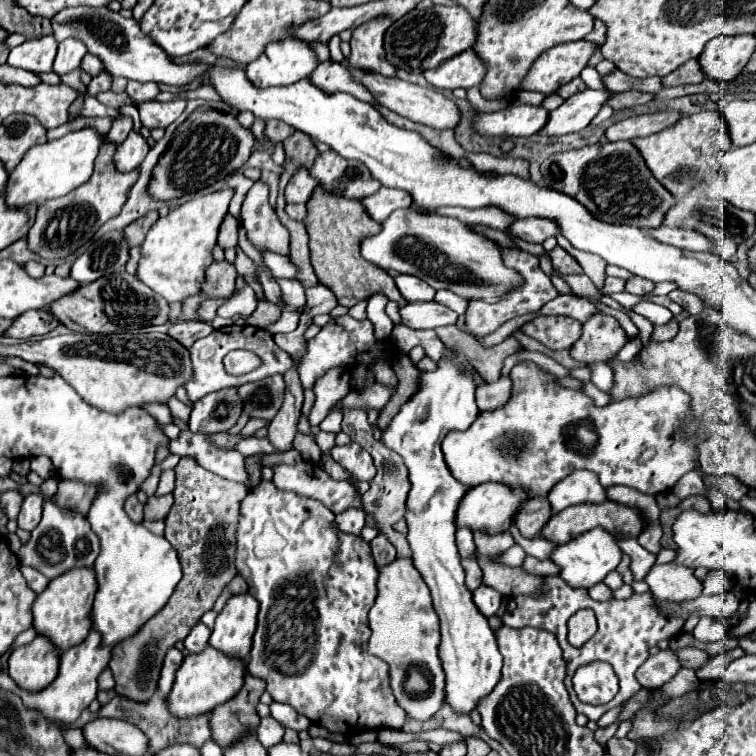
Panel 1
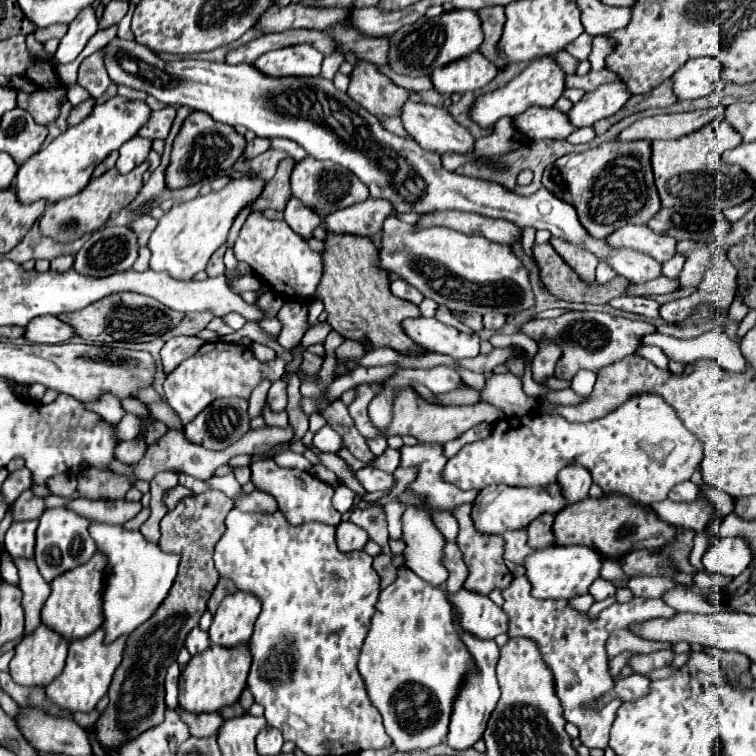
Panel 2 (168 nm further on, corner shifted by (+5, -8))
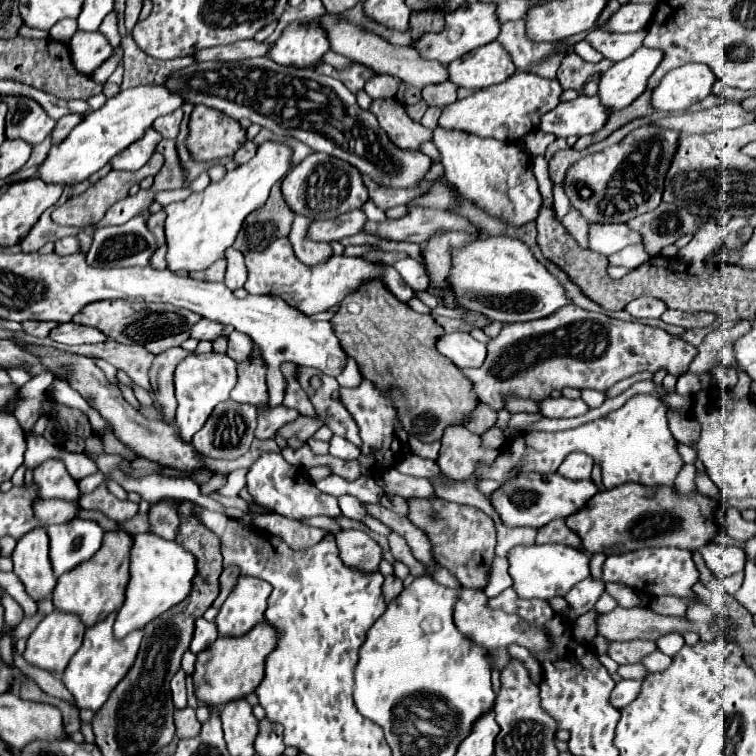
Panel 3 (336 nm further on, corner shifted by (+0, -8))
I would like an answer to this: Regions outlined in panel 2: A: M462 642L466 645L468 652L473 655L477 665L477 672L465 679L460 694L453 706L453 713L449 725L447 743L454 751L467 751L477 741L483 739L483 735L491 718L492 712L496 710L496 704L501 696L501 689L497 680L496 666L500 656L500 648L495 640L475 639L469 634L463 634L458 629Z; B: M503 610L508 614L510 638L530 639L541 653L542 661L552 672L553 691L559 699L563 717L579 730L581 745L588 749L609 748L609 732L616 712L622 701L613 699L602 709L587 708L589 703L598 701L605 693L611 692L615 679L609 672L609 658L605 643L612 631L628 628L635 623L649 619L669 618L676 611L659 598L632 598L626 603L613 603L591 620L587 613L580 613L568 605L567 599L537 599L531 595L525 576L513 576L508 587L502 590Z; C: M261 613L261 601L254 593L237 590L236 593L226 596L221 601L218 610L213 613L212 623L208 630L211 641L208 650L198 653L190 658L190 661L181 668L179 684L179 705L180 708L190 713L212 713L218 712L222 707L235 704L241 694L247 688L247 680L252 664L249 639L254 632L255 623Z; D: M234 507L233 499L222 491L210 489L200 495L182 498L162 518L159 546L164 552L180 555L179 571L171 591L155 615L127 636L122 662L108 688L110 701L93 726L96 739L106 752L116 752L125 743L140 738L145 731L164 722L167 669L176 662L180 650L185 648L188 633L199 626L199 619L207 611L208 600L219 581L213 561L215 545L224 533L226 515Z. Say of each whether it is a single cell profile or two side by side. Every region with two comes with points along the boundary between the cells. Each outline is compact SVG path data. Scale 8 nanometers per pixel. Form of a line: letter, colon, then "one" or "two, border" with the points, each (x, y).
A: one
B: one
C: two, border (248, 642), (242, 642), (229, 647), (211, 644)
D: one

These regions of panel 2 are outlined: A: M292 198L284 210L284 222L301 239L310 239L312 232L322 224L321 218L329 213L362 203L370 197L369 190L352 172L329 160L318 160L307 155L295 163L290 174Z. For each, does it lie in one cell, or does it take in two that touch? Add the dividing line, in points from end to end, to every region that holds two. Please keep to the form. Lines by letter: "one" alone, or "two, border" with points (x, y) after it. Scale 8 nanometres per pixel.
A: two, border (293, 195), (305, 206), (313, 210), (320, 218)

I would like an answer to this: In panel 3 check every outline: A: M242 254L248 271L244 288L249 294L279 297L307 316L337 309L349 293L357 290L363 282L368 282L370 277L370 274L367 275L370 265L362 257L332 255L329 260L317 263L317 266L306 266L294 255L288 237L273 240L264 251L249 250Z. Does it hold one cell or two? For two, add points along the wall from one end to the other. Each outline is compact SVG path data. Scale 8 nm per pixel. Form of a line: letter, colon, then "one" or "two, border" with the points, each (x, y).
A: one

